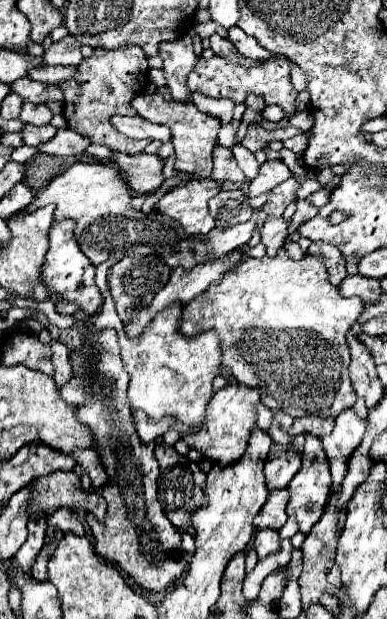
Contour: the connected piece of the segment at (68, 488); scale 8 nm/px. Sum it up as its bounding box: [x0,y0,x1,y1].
[29,472,107,520]

